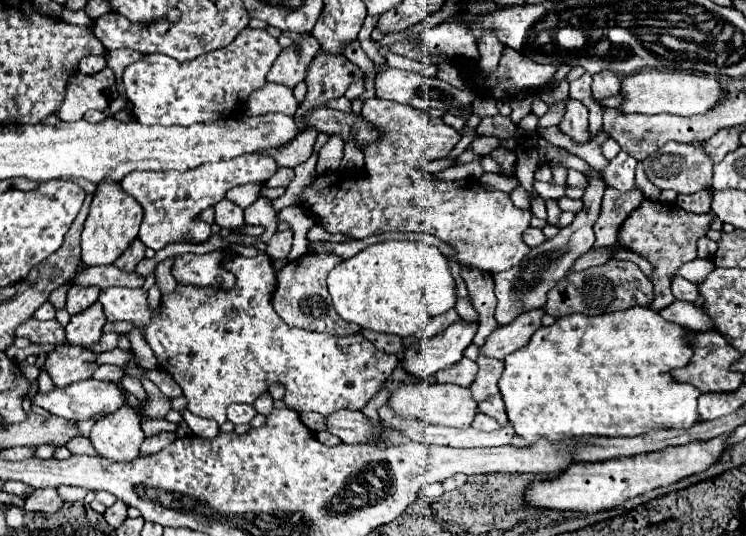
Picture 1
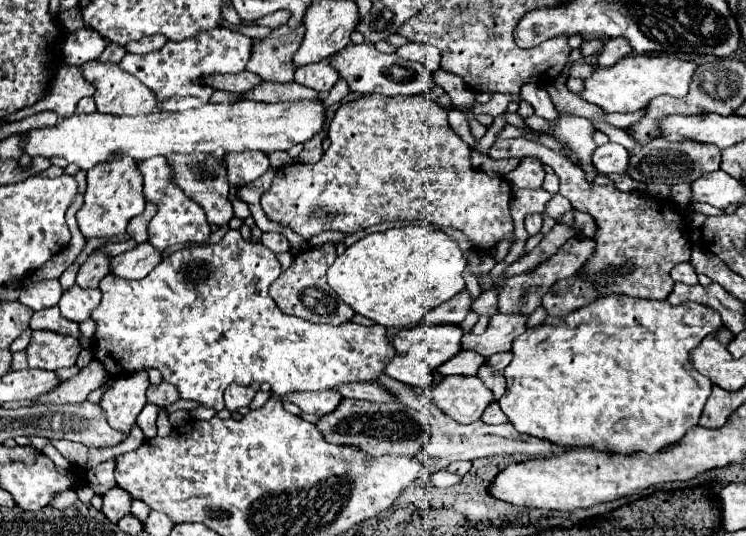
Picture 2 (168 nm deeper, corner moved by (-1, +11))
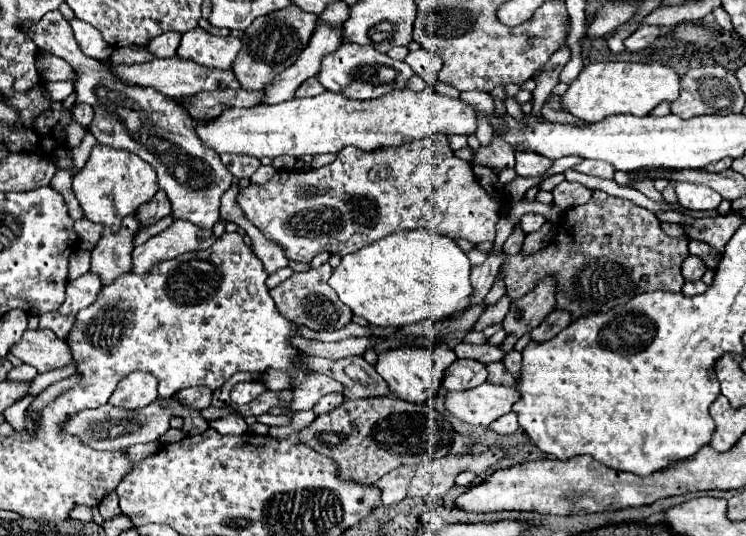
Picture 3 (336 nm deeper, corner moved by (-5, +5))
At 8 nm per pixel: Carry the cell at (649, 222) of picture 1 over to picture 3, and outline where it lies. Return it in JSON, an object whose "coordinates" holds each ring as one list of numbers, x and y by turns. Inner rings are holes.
{"coordinates":[[595,190,587,204,565,212,563,226,557,228,549,246,533,256,523,256,521,252,507,256,499,278,505,284,505,294,515,300,531,292,539,280,553,276,557,282,557,310,567,310,577,320,587,314,607,312,641,292,681,292,685,282,681,262,689,256,687,244,687,238,663,234,653,212]]}

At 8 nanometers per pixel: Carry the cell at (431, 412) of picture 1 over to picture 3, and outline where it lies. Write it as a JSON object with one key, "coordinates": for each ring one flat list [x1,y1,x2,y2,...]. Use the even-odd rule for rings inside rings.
{"coordinates":[[481,384,467,392,449,392,445,408,459,420,475,426,489,426,493,420,507,414,519,400,515,386]]}

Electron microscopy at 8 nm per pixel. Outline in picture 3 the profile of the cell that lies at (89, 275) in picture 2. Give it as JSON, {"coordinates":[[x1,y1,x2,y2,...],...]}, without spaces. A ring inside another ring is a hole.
{"coordinates":[[135,214,123,218,121,228,111,232,111,228,103,230,101,240,91,252,91,272,99,274,101,282,107,286,121,276,123,272,131,272,131,252,133,252,133,238,139,232,139,220]]}

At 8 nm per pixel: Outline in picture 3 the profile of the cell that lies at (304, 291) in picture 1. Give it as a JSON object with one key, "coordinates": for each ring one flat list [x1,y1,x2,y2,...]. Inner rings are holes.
{"coordinates":[[323,264,319,268,311,268,309,272,293,274,291,278,287,278,279,286,275,286,269,294,275,300,277,310,287,320,291,320,295,324,301,324,301,326,307,326,311,330,337,330,337,328,343,328,345,324,351,322,353,312,329,288,329,284,327,284,329,276,331,276,331,266]]}

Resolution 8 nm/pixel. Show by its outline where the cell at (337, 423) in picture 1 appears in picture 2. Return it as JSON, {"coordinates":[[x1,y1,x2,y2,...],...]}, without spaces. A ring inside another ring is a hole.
{"coordinates":[[335,390,327,392,295,392,291,396,283,396,279,400,289,400,295,402,303,412,307,414,317,414,317,416,327,416,331,414,339,404,341,404,341,394]]}

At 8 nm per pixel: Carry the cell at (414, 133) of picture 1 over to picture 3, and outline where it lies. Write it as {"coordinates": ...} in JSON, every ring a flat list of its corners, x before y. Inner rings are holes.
{"coordinates":[[433,134,417,142,403,144,397,150,363,152,353,146,343,148,337,158,321,168,309,170,277,170,265,184,249,184,237,196,247,218,263,232,263,236,283,248,287,260,309,264,317,254,351,254,359,248,399,230,431,228,453,240,465,238,473,244,493,242,495,224,505,208,505,194,491,198,473,174,473,166,453,156,445,134]]}

